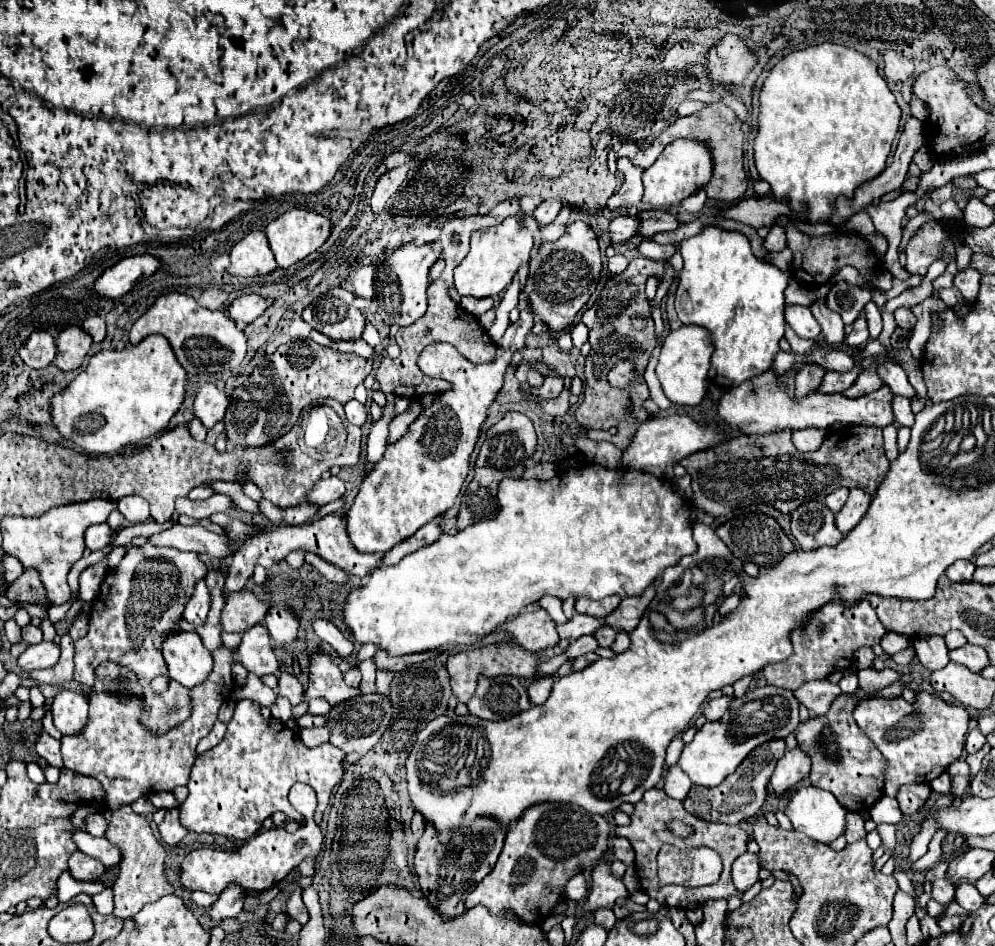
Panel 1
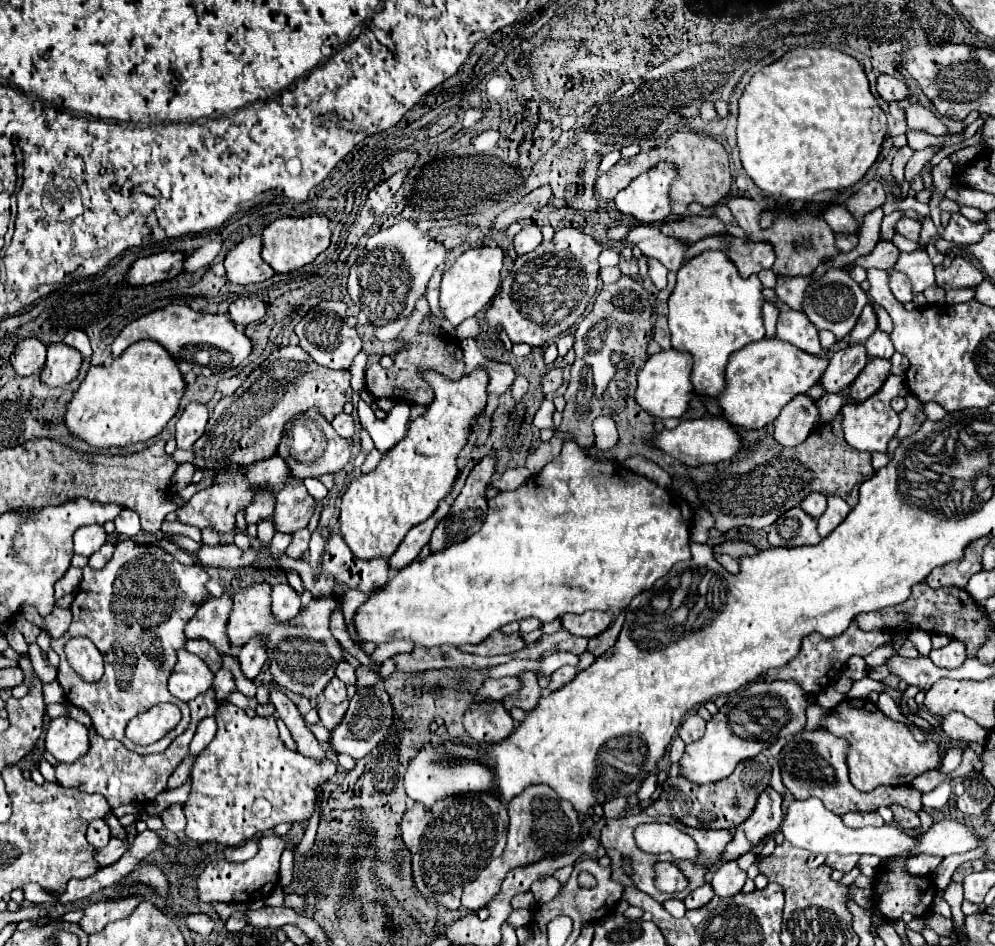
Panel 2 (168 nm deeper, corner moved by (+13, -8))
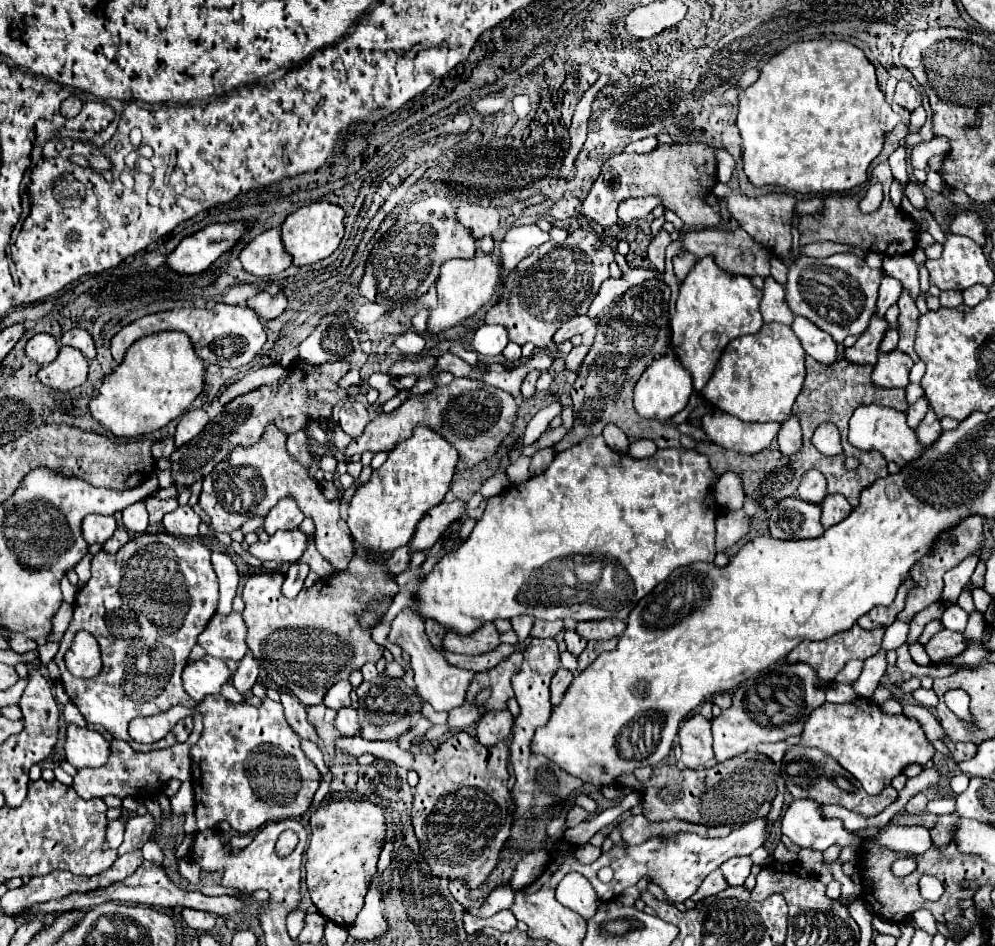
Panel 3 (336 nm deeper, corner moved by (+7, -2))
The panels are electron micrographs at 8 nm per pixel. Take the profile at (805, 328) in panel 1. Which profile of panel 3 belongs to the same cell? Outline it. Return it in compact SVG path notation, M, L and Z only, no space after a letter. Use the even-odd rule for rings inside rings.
M800 315L794 317L790 327L796 333L796 337L802 341L802 347L810 357L814 357L824 365L834 363L836 343L834 339L830 339L830 335L826 335L826 331L818 331L818 327L814 327L808 319L802 319Z

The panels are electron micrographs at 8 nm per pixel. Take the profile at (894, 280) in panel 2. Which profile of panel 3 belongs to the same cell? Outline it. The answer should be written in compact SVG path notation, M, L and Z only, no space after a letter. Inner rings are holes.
M902 289L902 295L898 299L898 307L900 307L900 317L898 317L898 331L900 331L900 343L898 349L906 355L912 357L912 361L918 361L918 355L914 351L914 327L916 327L916 319L918 319L918 307L916 301L910 299L910 293L906 289Z

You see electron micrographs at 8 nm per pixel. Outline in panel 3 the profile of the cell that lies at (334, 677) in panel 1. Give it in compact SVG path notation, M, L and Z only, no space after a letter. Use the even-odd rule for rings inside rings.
M344 707L338 711L336 715L336 729L340 731L340 735L358 735L358 731L354 731L354 727L360 727L358 717L356 717L356 709L353 707ZM346 711L352 711L352 715L346 715Z

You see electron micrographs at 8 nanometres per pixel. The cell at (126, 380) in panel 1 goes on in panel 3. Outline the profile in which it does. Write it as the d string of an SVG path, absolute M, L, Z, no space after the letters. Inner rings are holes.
M178 331L154 333L138 339L138 343L132 343L122 363L102 379L98 395L92 397L90 401L90 413L114 437L140 437L158 431L176 417L180 417L198 397L202 385L204 385L204 361L198 359L198 355L194 353L188 335Z

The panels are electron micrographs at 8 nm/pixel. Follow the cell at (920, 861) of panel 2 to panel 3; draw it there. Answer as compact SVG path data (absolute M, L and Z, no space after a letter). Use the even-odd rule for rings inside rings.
M957 813L938 816L935 828L930 830L934 845L936 845L936 849L938 849L938 851L942 851L942 849L946 849L946 847L948 847L952 839L954 825L956 825L958 818L959 815Z

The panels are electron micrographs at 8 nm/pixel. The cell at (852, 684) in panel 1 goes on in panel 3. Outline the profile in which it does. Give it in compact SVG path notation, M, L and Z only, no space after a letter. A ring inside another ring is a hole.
M832 683L830 689L826 691L826 701L830 701L830 703L848 703L854 699L856 699L856 693L854 693L852 685Z

